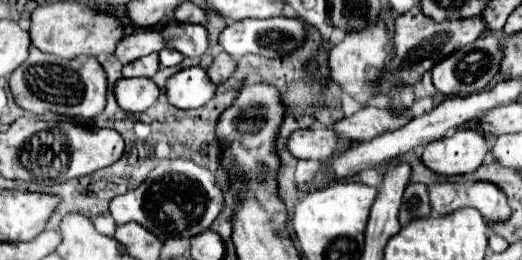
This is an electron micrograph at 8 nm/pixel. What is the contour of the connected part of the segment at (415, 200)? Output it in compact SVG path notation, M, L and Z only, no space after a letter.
M408 183L400 207L400 225L408 225L414 217L426 217L432 209L428 205L428 189L424 183Z

